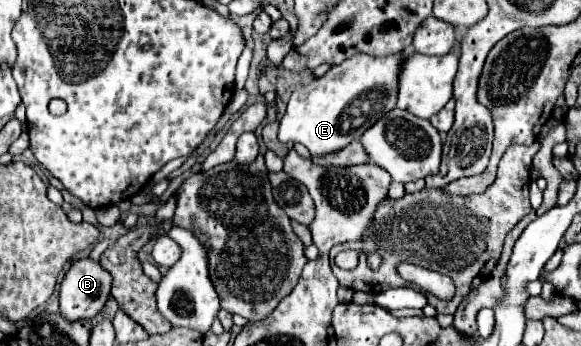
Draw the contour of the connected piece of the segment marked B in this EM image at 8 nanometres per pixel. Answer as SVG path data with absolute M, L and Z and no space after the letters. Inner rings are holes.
M90 259L76 261L60 287L60 313L70 323L94 319L110 297L110 273Z

